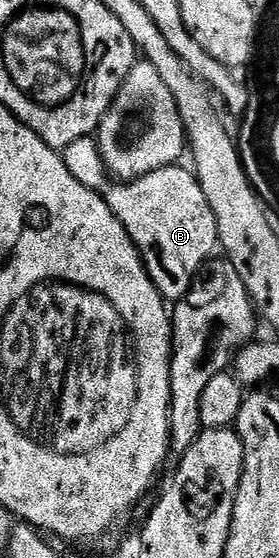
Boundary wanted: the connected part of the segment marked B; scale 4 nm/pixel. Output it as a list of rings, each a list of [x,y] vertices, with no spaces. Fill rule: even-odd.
[[[92,138],[70,142],[62,155],[70,174],[100,193],[122,226],[126,226],[154,286],[164,295],[165,301],[182,299],[192,289],[192,282],[200,275],[200,269],[215,253],[212,251],[218,248],[216,219],[195,175],[189,169],[187,172],[181,166],[173,166],[159,168],[137,180],[117,182],[104,166],[99,143]]]

